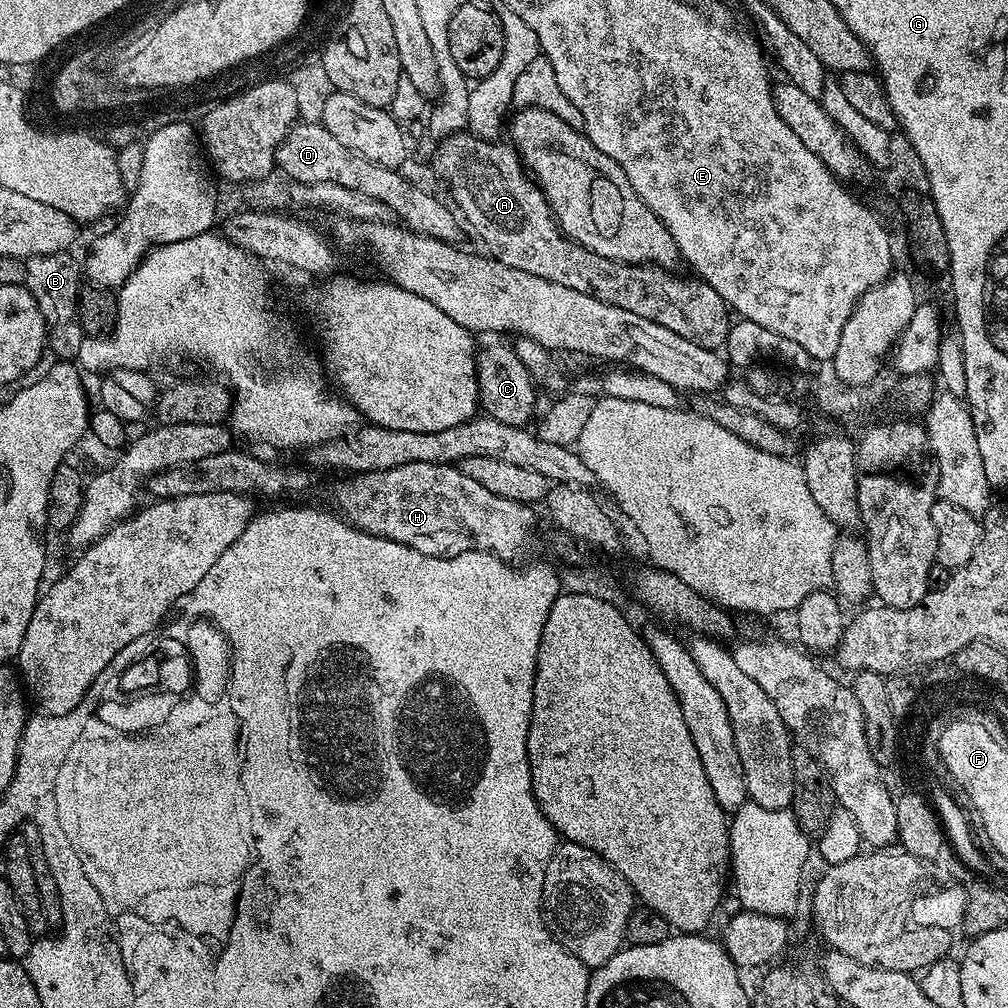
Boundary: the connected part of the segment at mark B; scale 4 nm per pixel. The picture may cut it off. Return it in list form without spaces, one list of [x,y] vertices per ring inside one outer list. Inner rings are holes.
[[[55,252],[45,256],[30,256],[24,261],[24,284],[38,302],[38,310],[44,319],[47,351],[53,352],[56,358],[64,362],[76,360],[78,350],[86,338],[76,309],[76,299],[79,298],[82,287],[80,268],[70,257],[71,255]]]

